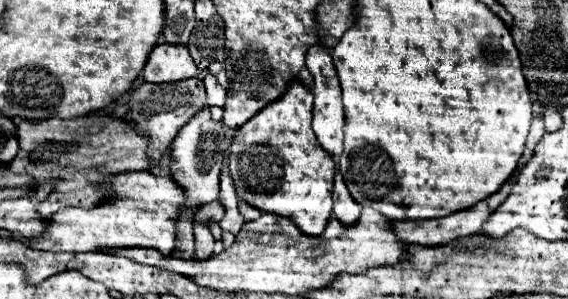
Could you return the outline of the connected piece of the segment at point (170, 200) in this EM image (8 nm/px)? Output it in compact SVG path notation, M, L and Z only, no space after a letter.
M123 172L111 180L113 198L101 208L65 208L51 216L49 228L43 236L29 240L37 250L51 252L93 252L93 250L117 250L117 248L153 248L163 256L171 256L177 244L179 210L185 202L185 190L171 176L155 176L151 172Z

